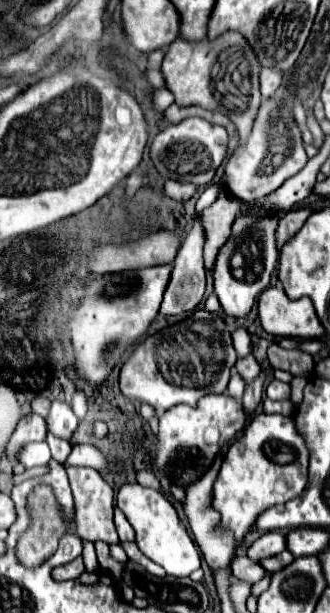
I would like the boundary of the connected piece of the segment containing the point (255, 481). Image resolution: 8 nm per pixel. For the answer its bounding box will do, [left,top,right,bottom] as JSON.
[212,414,308,542]

